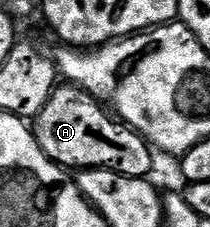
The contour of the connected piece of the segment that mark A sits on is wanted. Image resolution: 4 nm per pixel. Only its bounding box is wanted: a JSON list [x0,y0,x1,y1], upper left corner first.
[32,84,155,177]

